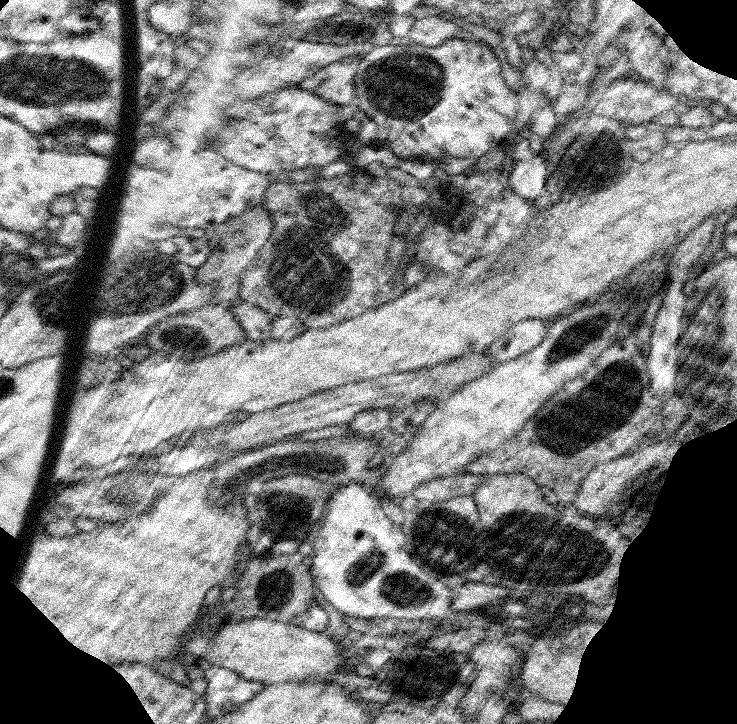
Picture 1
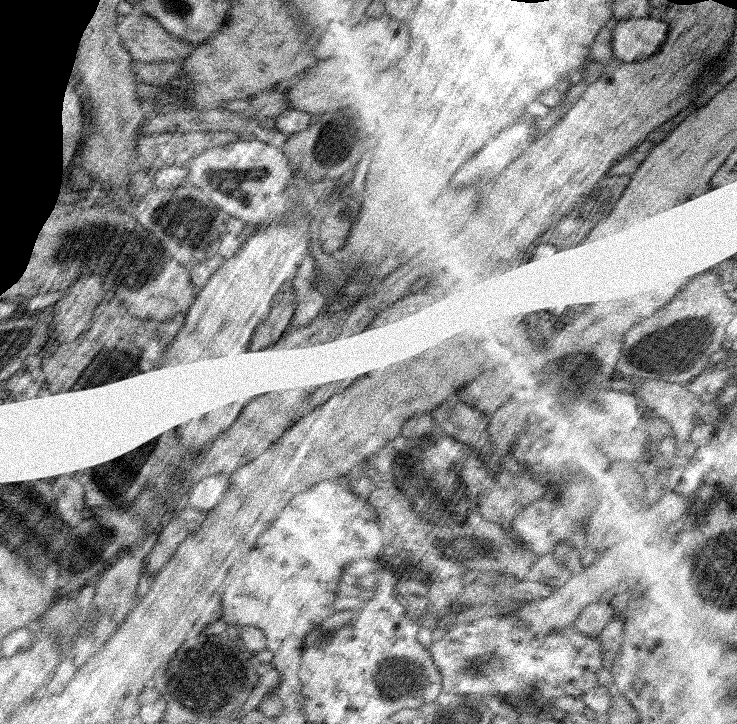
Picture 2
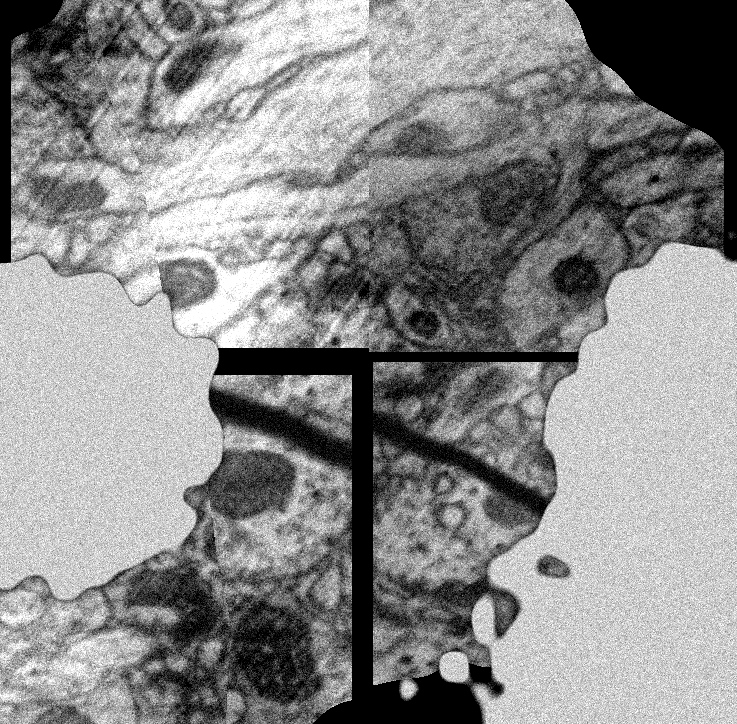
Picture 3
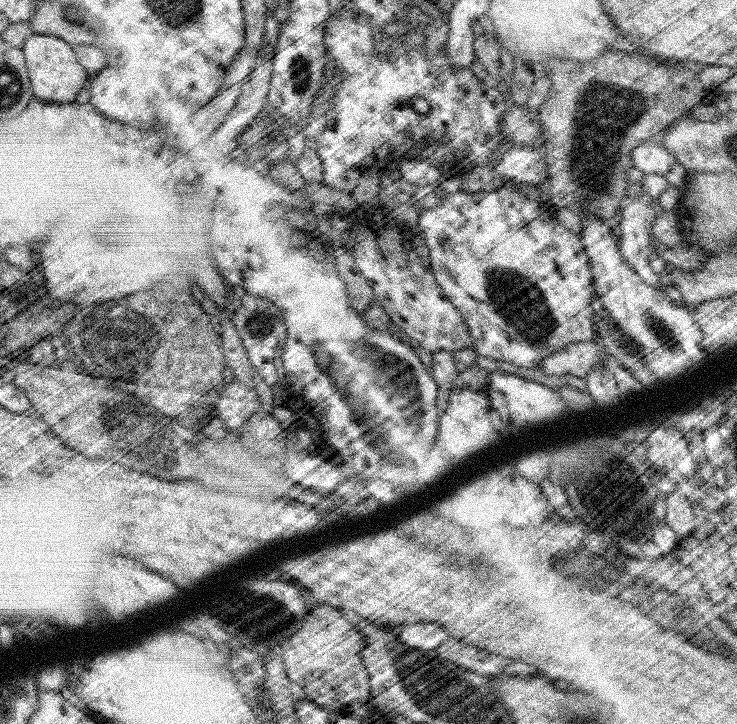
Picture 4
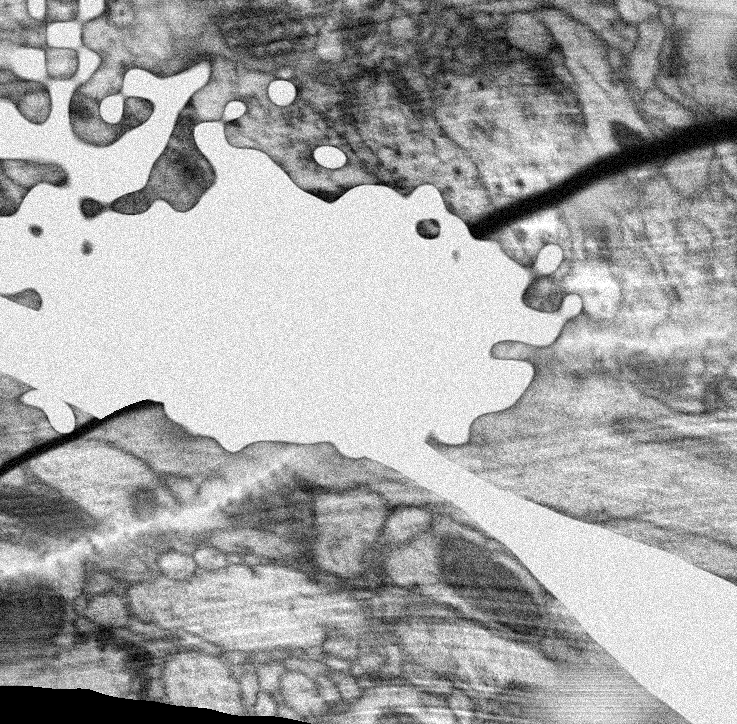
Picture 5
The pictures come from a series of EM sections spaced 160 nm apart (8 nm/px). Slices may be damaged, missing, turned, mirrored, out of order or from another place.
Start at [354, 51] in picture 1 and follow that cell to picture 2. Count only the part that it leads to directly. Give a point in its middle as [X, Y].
[619, 568]

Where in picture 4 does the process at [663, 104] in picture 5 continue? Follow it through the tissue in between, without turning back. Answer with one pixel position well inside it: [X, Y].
[720, 277]

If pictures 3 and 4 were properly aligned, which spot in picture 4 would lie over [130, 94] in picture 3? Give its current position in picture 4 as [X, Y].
[327, 648]

